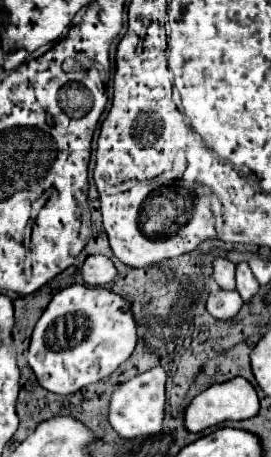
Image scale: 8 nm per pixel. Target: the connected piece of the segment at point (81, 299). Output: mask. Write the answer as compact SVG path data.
M71 285L59 291L37 321L29 345L29 365L39 385L69 395L111 375L137 345L137 323L127 301L105 287Z

